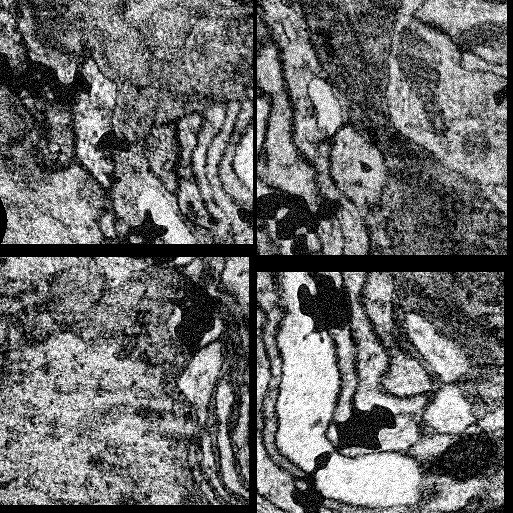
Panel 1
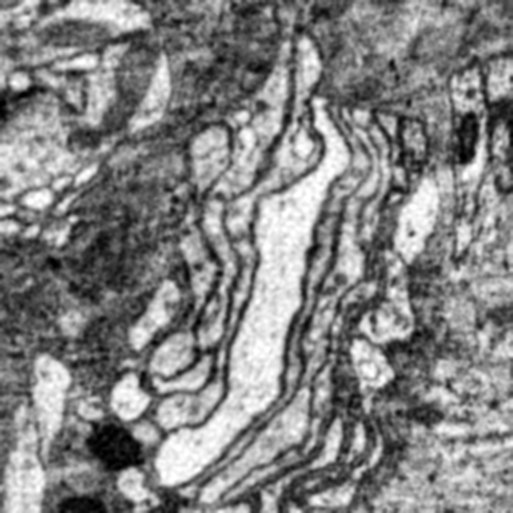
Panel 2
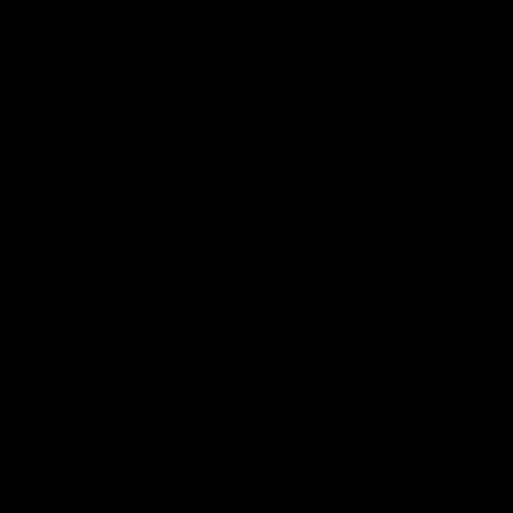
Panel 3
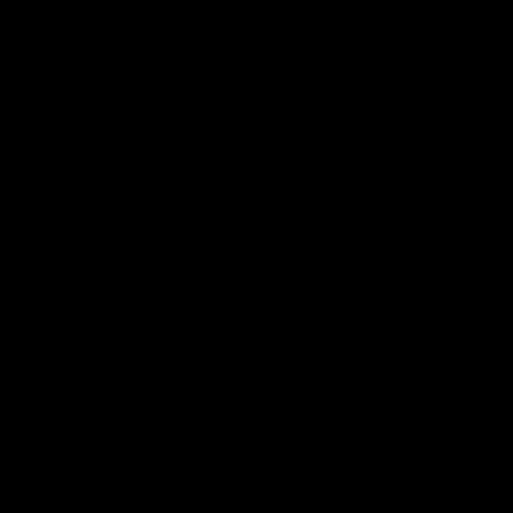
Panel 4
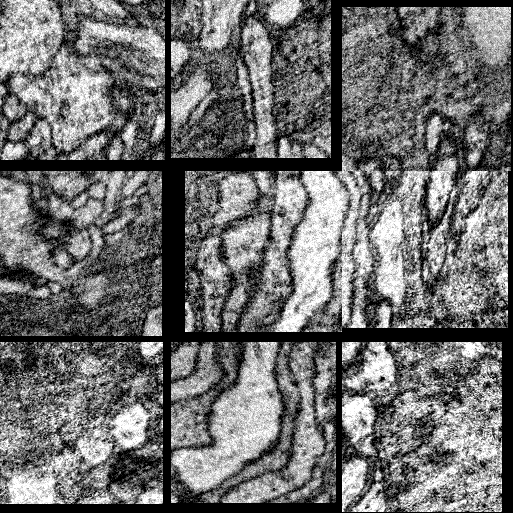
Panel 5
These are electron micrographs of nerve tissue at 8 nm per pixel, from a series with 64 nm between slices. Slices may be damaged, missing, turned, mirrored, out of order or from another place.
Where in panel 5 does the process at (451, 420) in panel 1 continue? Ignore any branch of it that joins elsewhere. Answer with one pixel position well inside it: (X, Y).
(129, 425)

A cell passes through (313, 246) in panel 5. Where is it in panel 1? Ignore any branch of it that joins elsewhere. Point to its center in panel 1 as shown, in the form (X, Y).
(307, 389)

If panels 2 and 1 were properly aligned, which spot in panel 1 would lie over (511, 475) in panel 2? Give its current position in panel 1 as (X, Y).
(63, 466)

